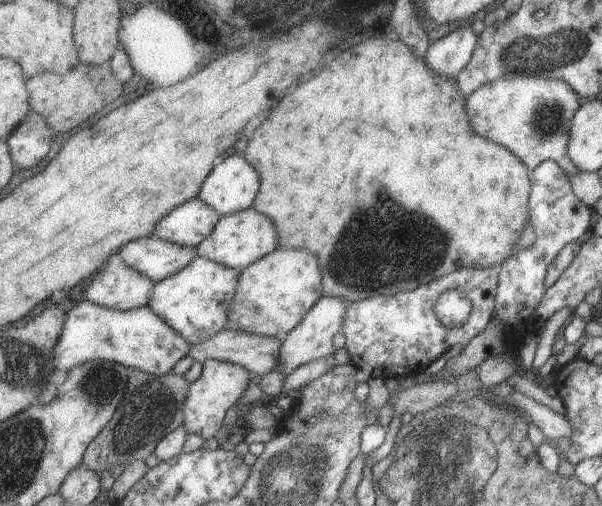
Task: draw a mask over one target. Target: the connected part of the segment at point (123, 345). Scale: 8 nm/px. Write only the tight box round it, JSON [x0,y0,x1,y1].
[56,301,194,375]

